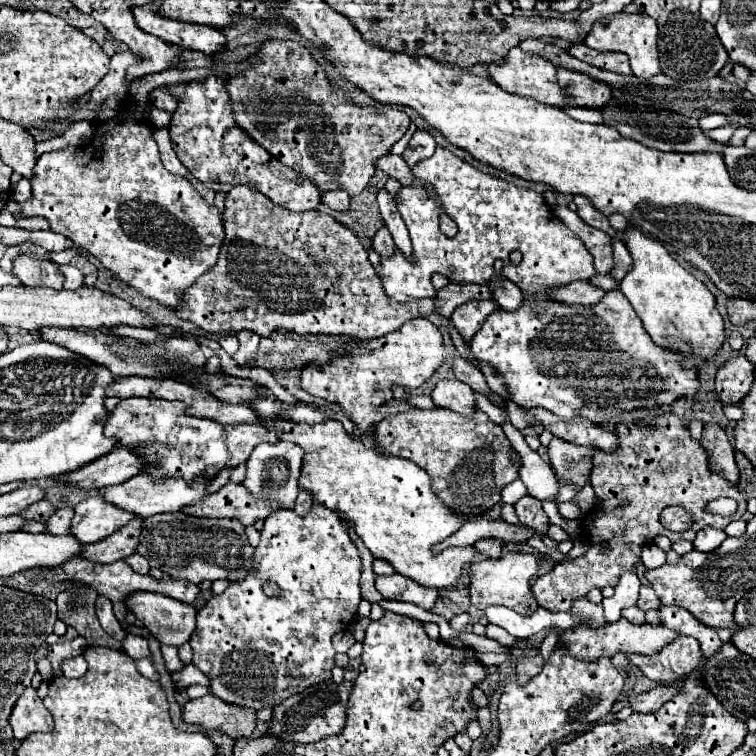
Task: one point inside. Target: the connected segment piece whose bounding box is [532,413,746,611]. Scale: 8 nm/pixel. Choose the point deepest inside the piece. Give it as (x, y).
(658, 464)

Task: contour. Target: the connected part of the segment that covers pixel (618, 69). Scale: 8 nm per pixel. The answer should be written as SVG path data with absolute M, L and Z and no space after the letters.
M578 43L578 45L572 45L570 55L574 55L576 59L580 59L588 65L594 65L598 69L606 69L606 71L620 73L620 75L632 75L626 53L602 53L602 51L594 51L594 49L586 47L584 43Z

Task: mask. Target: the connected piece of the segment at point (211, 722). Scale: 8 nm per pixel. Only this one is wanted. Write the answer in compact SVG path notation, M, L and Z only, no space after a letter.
M212 693L188 701L182 707L182 717L186 723L200 725L208 731L220 731L232 739L252 737L256 727L256 713L248 709L238 709L238 705L226 705L218 701Z

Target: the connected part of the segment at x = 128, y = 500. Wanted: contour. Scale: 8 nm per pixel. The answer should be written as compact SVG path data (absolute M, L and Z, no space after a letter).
M136 475L136 477L130 477L128 481L124 483L118 483L118 485L112 485L112 487L102 487L98 493L104 497L104 501L120 507L120 509L126 509L134 515L140 515L140 517L150 517L154 513L166 513L166 511L178 511L180 505L192 505L200 499L206 497L206 485L212 481L212 477L198 477L198 481L194 481L194 485L186 485L186 481L182 479L174 479L174 477L168 477L166 481L160 481L160 483L154 483L152 477L146 477L146 475Z

